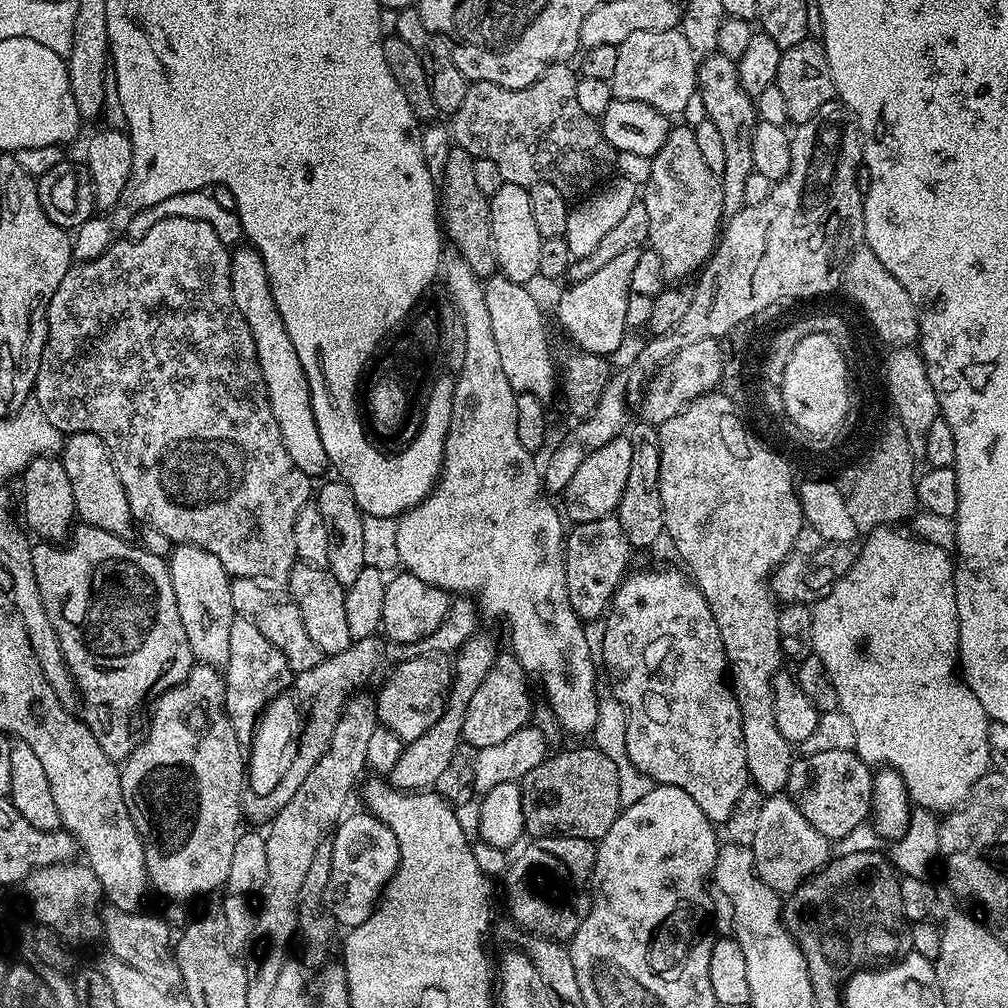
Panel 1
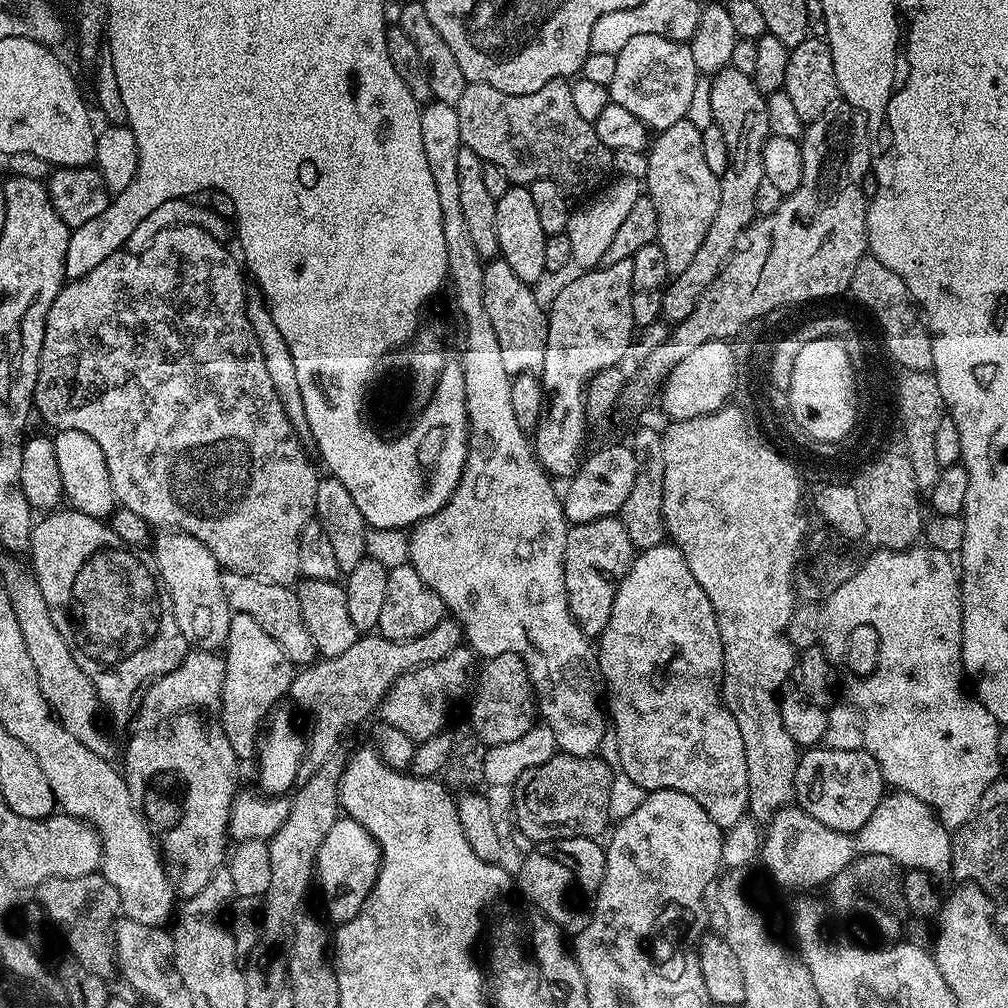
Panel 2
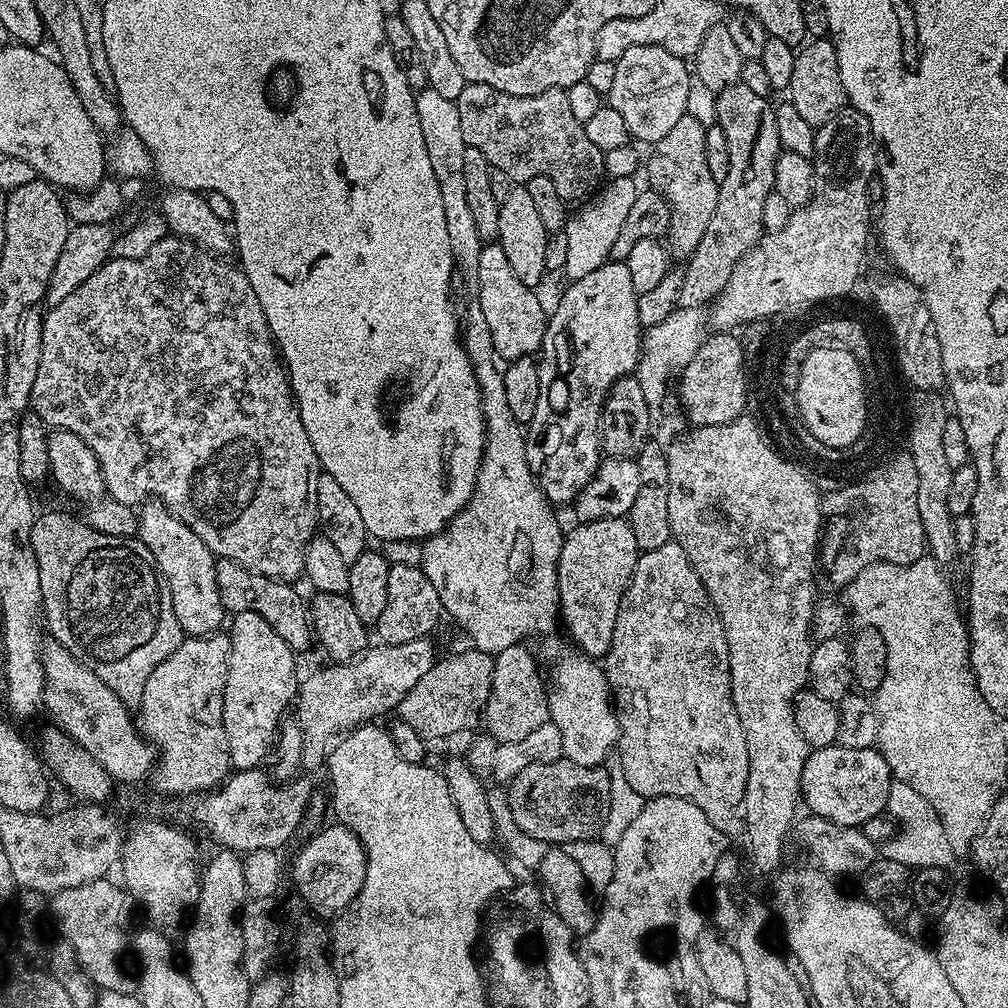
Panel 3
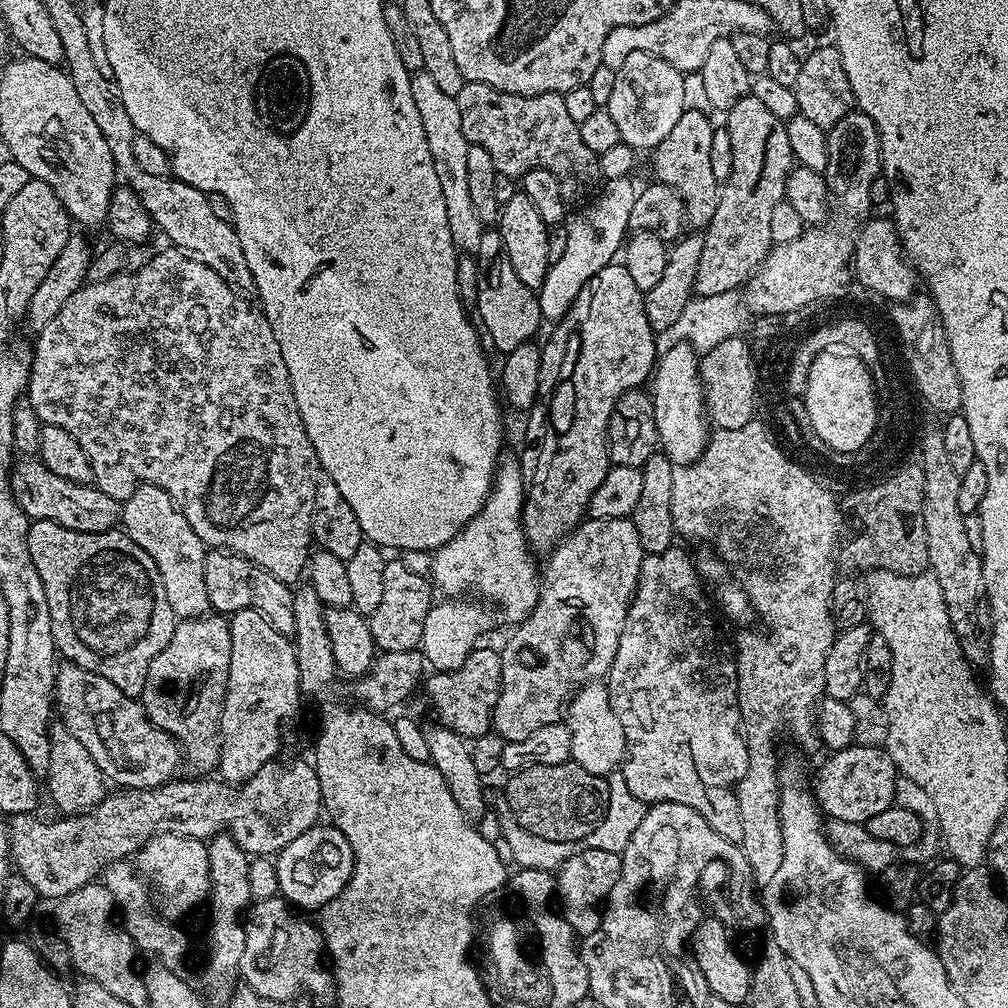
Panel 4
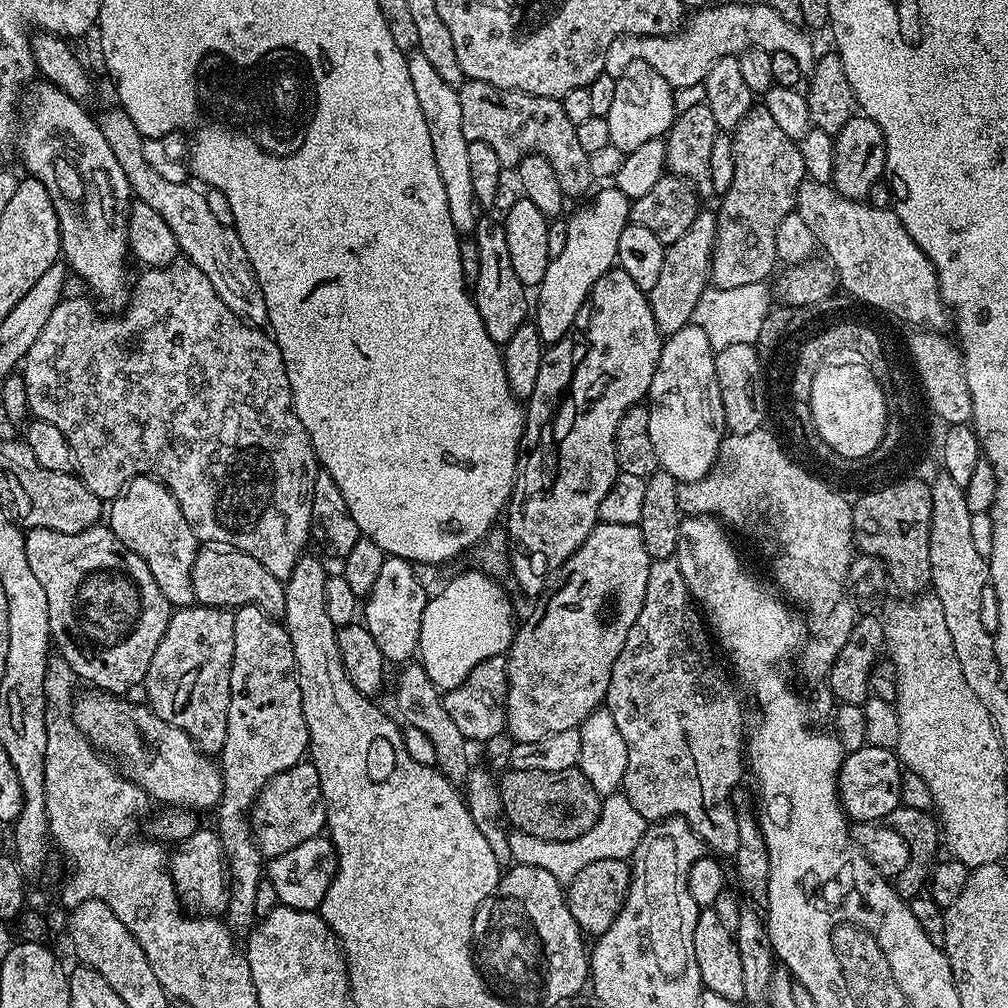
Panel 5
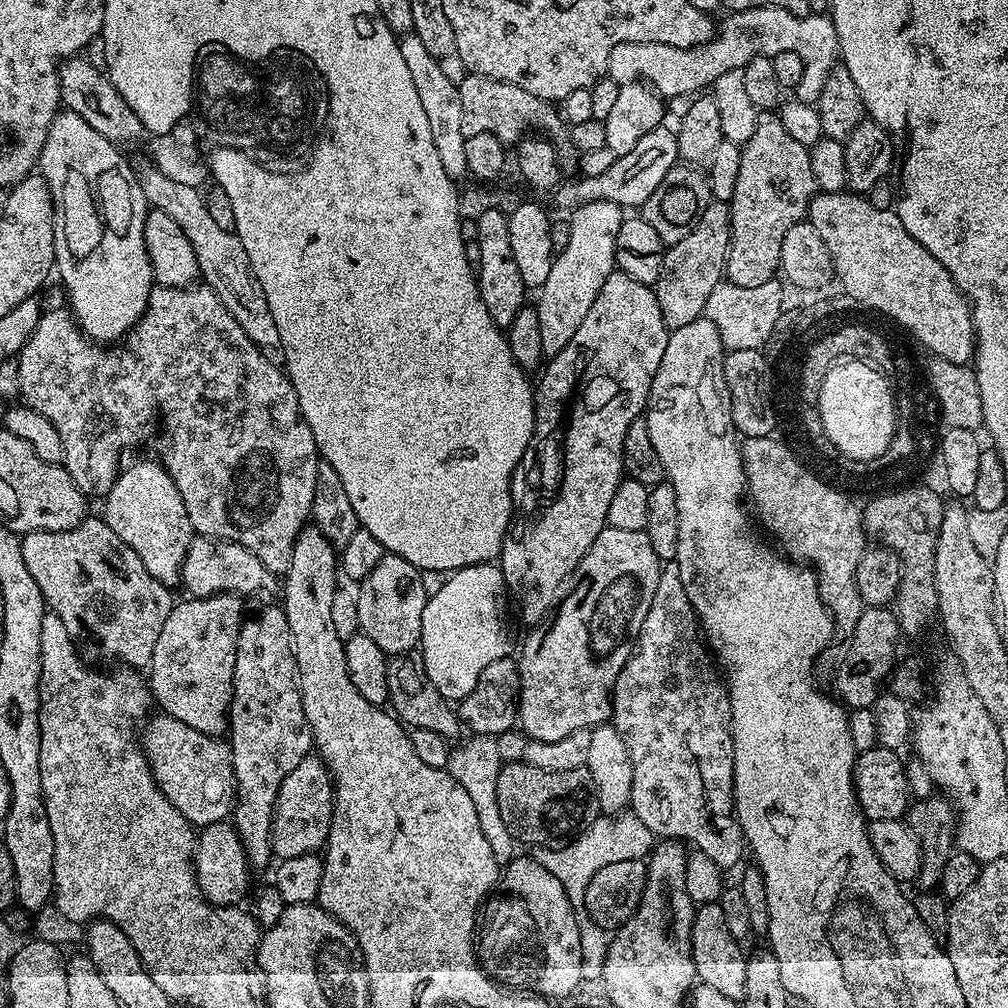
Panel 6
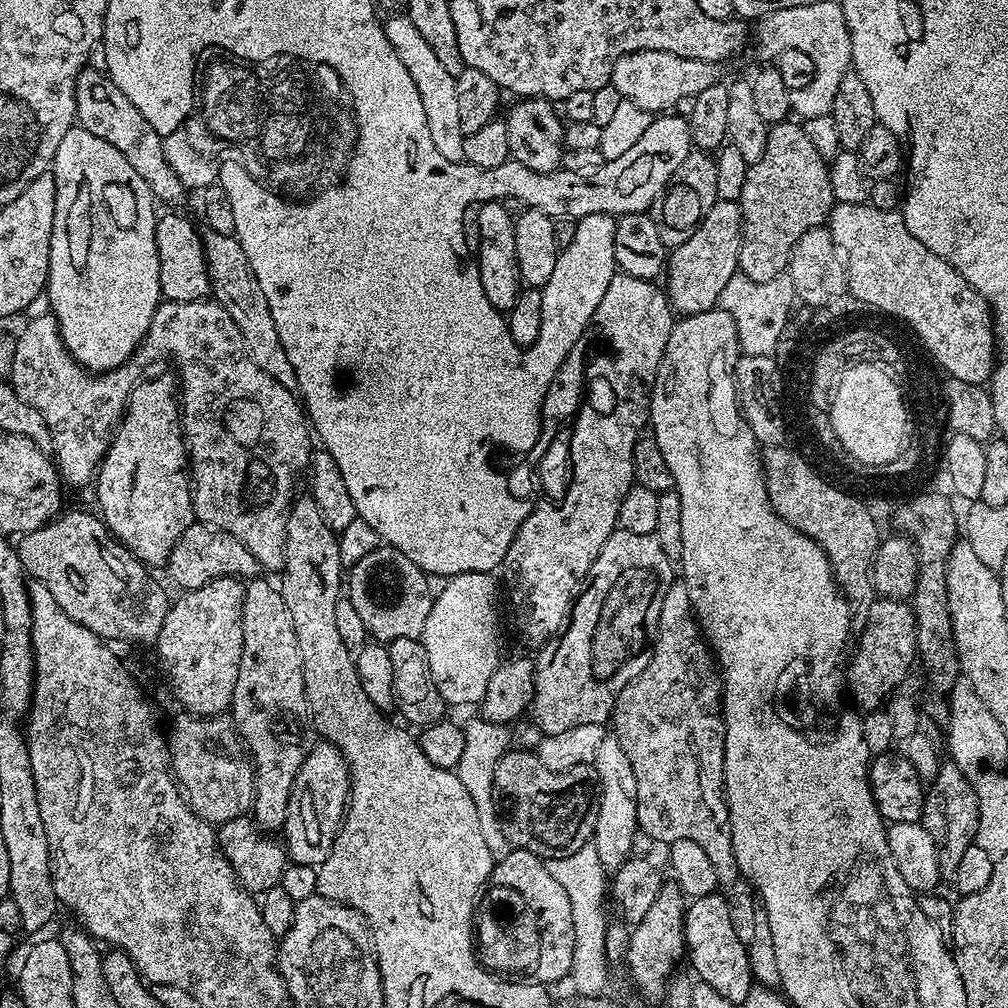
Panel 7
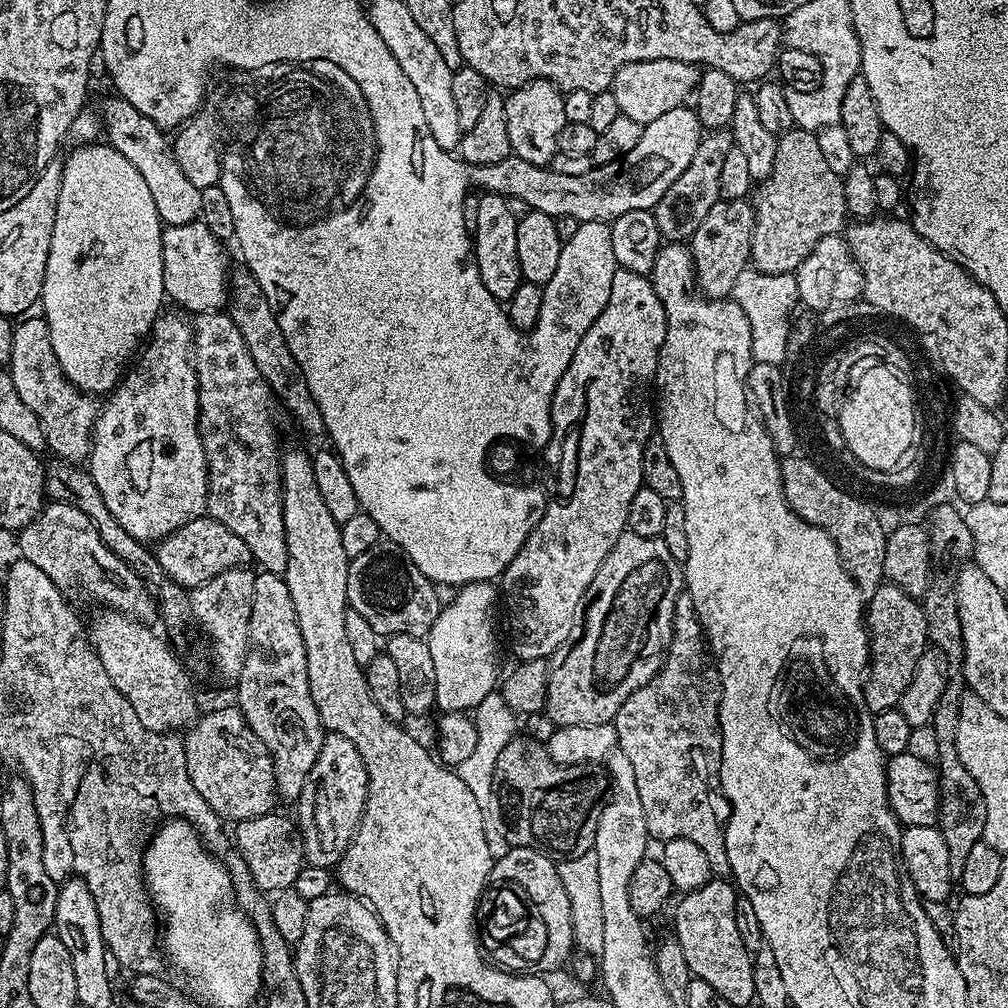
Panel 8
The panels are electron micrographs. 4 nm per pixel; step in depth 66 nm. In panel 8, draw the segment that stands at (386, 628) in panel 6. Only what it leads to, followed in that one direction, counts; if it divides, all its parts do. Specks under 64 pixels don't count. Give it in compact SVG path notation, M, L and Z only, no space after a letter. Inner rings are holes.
M382 538L370 550L351 557L348 562L348 577L346 578L346 594L348 607L351 611L362 614L370 626L374 626L377 636L387 638L394 634L410 634L411 636L427 637L428 631L434 626L434 618L438 618L441 606L434 594L434 584L414 566L414 562L393 540Z

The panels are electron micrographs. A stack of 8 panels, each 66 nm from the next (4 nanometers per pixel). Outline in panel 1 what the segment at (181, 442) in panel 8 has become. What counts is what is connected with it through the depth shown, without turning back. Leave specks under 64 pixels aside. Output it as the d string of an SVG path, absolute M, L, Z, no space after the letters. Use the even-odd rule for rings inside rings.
M176 544L167 561L170 582L174 582L174 598L178 598L178 615L182 617L193 657L201 664L223 669L230 658L230 626L236 617L234 602L230 602L233 577L210 550L202 550L193 544Z

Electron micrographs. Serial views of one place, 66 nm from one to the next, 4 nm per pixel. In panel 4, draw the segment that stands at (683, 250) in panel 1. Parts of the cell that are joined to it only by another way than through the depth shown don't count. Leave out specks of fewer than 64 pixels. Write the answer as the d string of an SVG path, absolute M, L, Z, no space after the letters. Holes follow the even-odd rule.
M689 107L678 118L678 122L666 138L651 153L652 168L656 171L655 179L661 184L670 186L682 198L684 218L693 229L707 229L710 218L714 218L714 210L718 210L721 181L714 178L714 170L710 166L710 146L714 143L714 123L707 116L707 111Z

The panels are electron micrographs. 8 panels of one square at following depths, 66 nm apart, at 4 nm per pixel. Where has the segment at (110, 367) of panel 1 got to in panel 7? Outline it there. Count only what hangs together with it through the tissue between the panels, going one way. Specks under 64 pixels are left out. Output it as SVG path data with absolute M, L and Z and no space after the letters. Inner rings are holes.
M205 298L202 300L191 300L190 302L174 302L164 300L156 307L154 318L148 327L148 333L144 335L143 343L138 349L138 356L144 360L172 360L171 367L178 373L178 399L182 409L182 423L184 426L184 442L188 446L188 459L190 461L190 480L192 485L192 508L196 511L196 520L202 524L208 524L212 528L222 530L226 534L234 534L254 558L258 558L261 569L268 568L276 574L283 573L286 562L286 522L290 518L292 501L297 495L296 479L300 471L309 467L314 451L314 433L310 427L310 421L304 411L304 405L298 399L297 393L291 388L282 386L266 370L262 370L250 358L250 354L244 345L242 334L238 326L234 326L234 318L226 314L226 310L215 299ZM51 314L36 316L16 336L16 349L14 350L14 370L10 377L12 389L30 402L46 426L50 426L50 438L52 439L52 452L56 471L65 485L80 488L83 484L91 485L95 481L100 463L108 453L108 447L112 444L112 438L119 428L128 407L128 400L132 397L132 390L141 379L142 373L135 362L127 362L112 371L97 374L83 368L68 352L64 340L60 337L60 324Z

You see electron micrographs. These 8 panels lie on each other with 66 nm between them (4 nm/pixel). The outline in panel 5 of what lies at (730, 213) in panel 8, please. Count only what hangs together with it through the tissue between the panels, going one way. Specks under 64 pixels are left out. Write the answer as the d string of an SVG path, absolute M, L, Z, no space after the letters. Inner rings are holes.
M701 210L696 213L694 222L690 222L690 230L682 234L664 249L662 271L659 272L658 282L648 292L650 310L654 314L654 322L658 326L661 337L672 336L692 323L694 306L698 298L710 286L712 274L712 251L716 237L716 212Z

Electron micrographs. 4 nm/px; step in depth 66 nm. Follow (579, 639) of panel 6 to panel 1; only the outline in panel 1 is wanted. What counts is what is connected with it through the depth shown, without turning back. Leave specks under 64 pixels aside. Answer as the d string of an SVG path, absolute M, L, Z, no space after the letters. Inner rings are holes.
M615 515L598 518L598 522L582 522L567 533L564 542L566 586L572 608L581 621L599 621L607 613L612 595L629 571L628 559L632 555L634 549L626 534L622 534L622 526ZM497 655L492 668L489 669L486 678L483 678L466 709L465 721L462 724L462 740L475 749L498 746L498 742L510 738L510 734L518 734L518 730L529 727L531 720L528 719L532 716L532 702L528 698L529 677L516 661L515 655L507 655Z

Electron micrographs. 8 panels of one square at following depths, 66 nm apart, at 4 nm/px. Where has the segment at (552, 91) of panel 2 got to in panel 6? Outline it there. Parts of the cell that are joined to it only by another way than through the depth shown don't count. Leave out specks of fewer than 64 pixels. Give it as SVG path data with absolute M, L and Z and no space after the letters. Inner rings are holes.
M465 75L460 86L462 98L462 130L465 136L474 134L494 134L498 142L515 146L529 134L539 134L551 140L560 159L560 167L565 173L572 174L578 168L578 153L572 145L569 125L558 111L555 103L526 94L510 82L502 82L485 76Z

